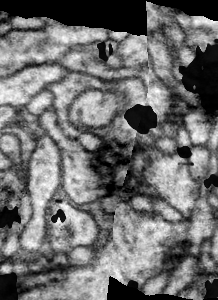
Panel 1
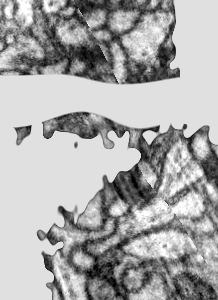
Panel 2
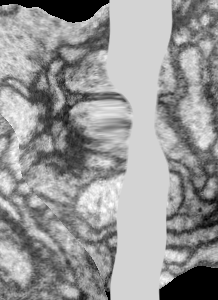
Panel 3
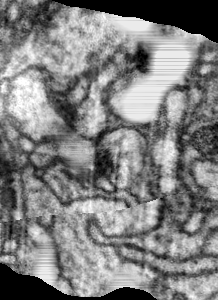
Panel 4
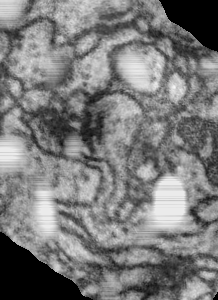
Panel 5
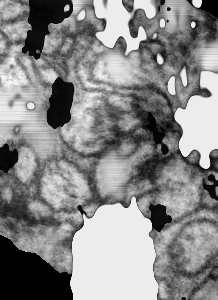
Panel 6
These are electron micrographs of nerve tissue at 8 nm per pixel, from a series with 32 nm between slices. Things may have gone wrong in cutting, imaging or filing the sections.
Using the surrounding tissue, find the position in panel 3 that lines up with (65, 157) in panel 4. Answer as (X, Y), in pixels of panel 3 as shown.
(47, 150)

